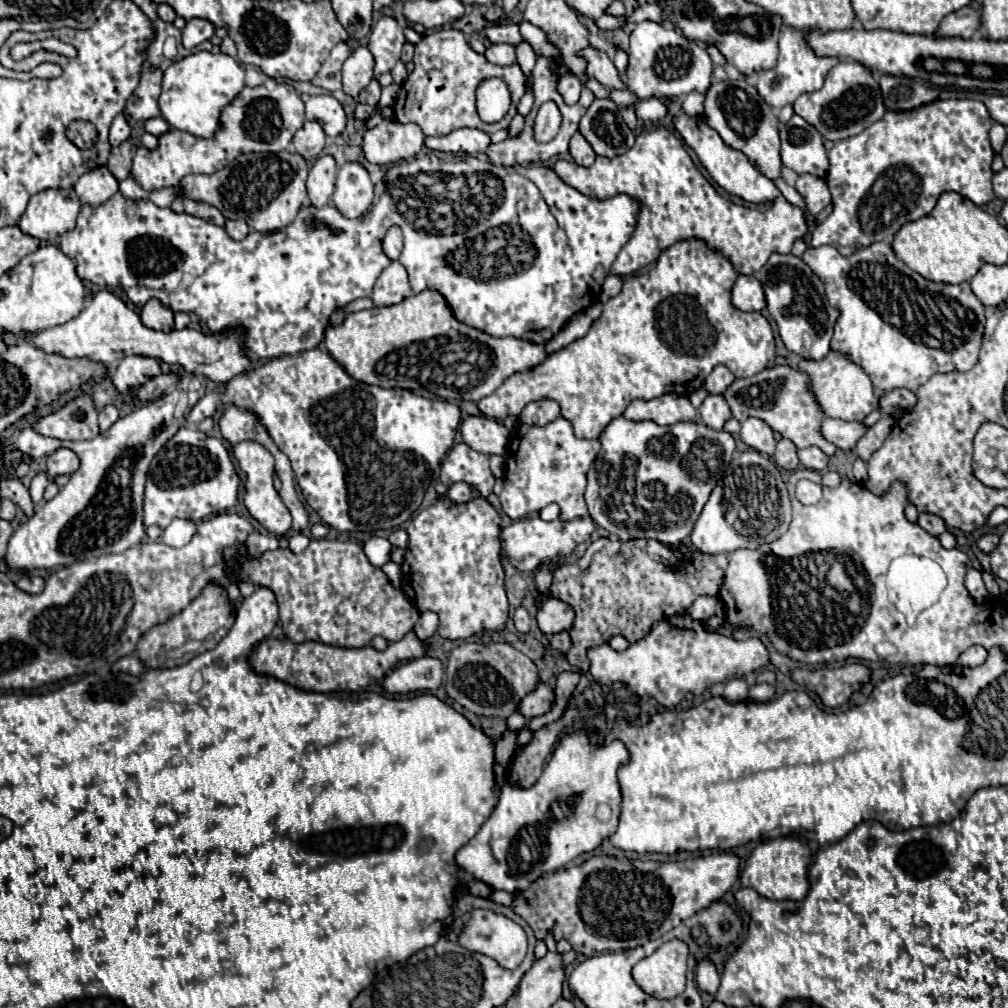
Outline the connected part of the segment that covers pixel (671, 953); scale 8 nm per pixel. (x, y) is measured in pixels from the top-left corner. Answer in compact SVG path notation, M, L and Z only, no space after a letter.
M672 938L664 942L652 956L642 958L632 968L632 978L650 996L658 1000L672 1000L686 988L686 958L688 946Z

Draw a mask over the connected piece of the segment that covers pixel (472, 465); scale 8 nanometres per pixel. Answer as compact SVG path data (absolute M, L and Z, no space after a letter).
M456 444L446 454L446 460L442 462L440 482L444 486L456 484L456 482L466 482L482 498L488 498L492 494L492 488L494 488L496 480L490 472L486 454L474 452L466 444Z

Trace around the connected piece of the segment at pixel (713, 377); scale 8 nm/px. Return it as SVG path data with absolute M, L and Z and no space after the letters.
M716 366L716 368L712 370L712 374L708 376L708 380L704 382L704 388L706 388L710 394L724 394L734 380L736 380L734 374L732 374L726 366Z

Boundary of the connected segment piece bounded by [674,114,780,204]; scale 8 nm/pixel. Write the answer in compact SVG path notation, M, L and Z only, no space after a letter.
M686 114L678 116L674 120L674 130L682 136L684 144L688 148L692 148L700 160L700 164L708 170L708 174L712 176L712 180L724 188L728 194L734 194L734 196L740 196L742 200L746 202L754 202L754 204L760 204L760 202L772 202L776 196L780 196L780 190L774 186L774 182L770 178L766 178L764 174L760 174L750 162L748 158L740 152L740 150L734 150L734 148L728 148L716 130L712 130L708 124L704 124L704 118L690 118Z

